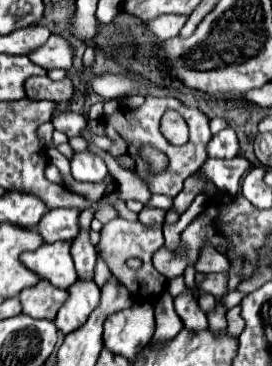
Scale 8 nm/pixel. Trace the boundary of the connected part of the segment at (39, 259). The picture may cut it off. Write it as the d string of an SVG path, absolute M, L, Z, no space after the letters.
M71 242L43 244L35 252L23 252L21 262L41 280L49 280L57 288L69 288L77 280L77 272L71 258Z

